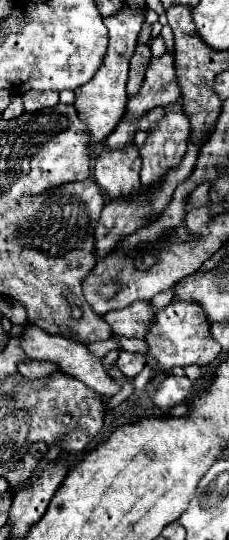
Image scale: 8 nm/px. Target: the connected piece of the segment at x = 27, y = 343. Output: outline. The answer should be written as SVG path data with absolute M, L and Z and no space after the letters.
M25 325L25 331L23 331L23 339L21 339L21 347L23 351L35 359L35 361L49 361L49 363L55 363L61 371L69 373L71 377L77 377L79 381L83 381L89 389L93 389L95 393L99 393L101 397L113 397L115 393L121 391L121 383L115 381L103 367L101 359L95 357L93 353L89 353L87 345L83 343L75 343L75 341L69 341L65 337L59 337L59 335L49 335L45 333L43 329L35 327L35 325Z

